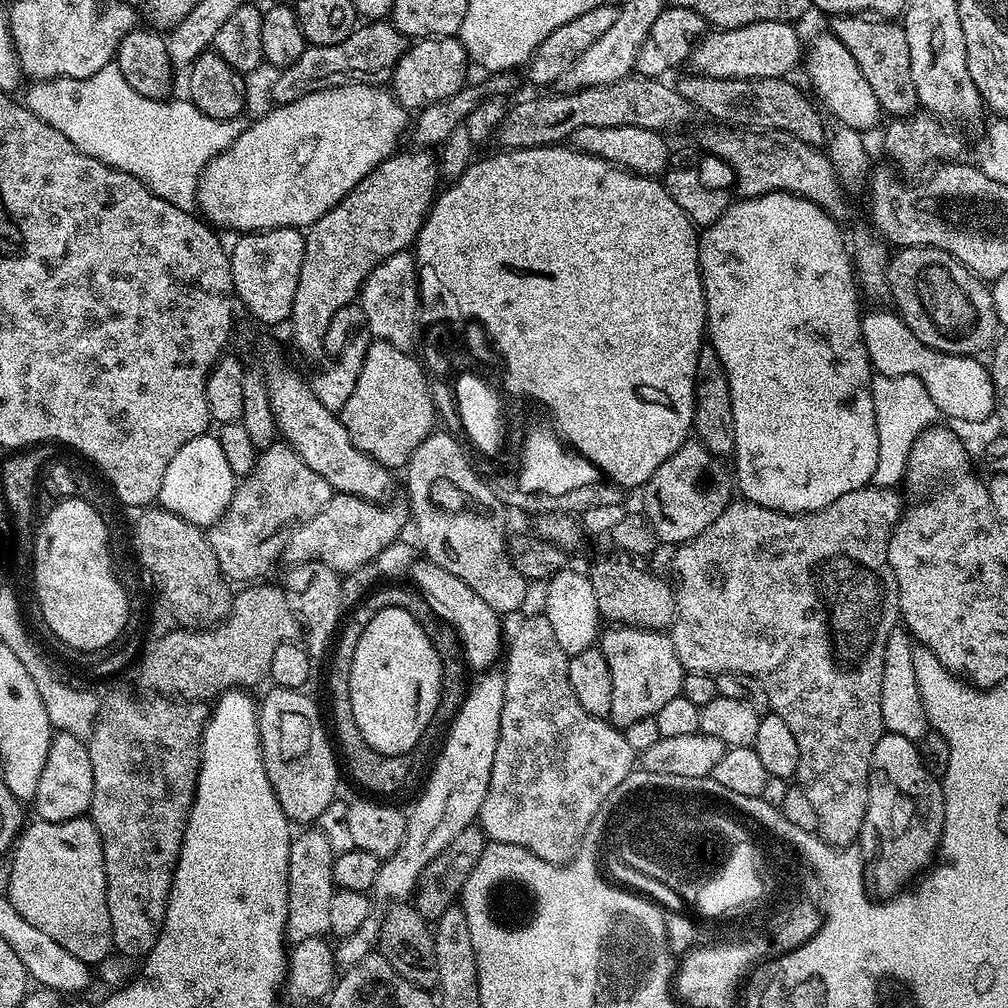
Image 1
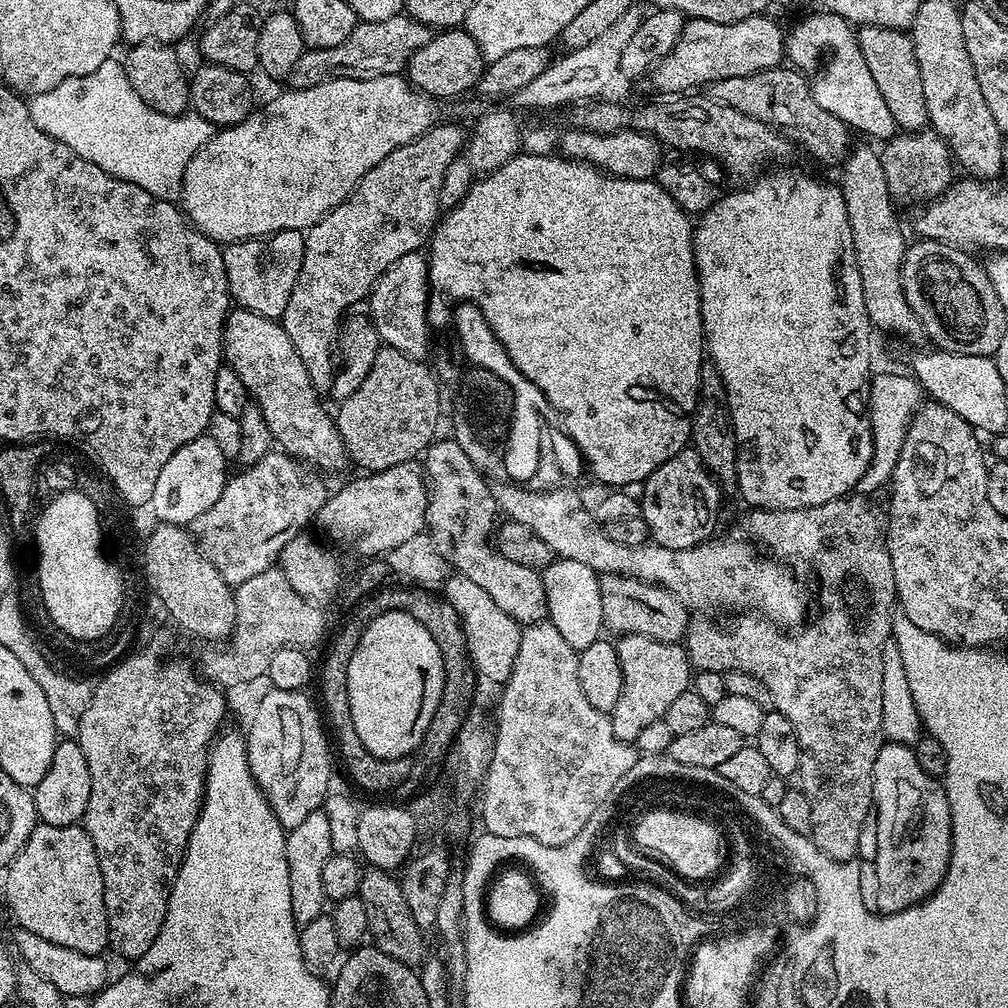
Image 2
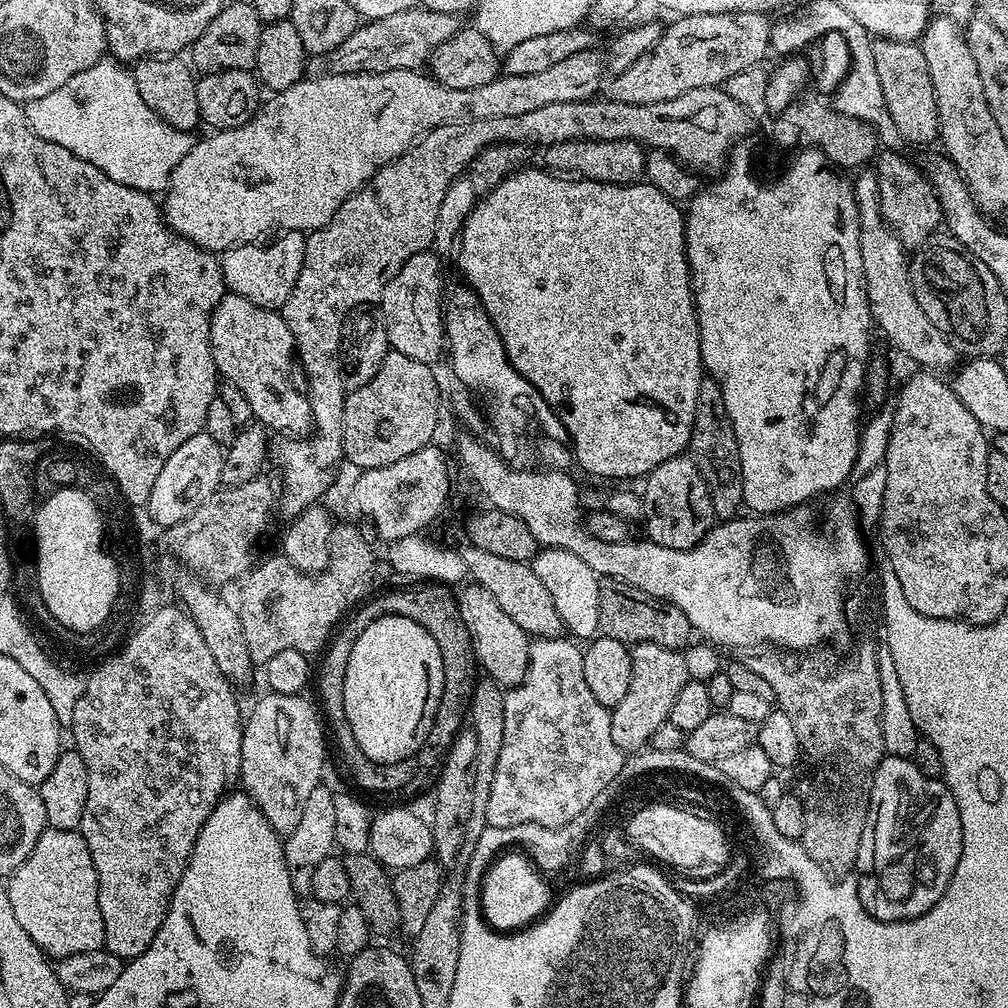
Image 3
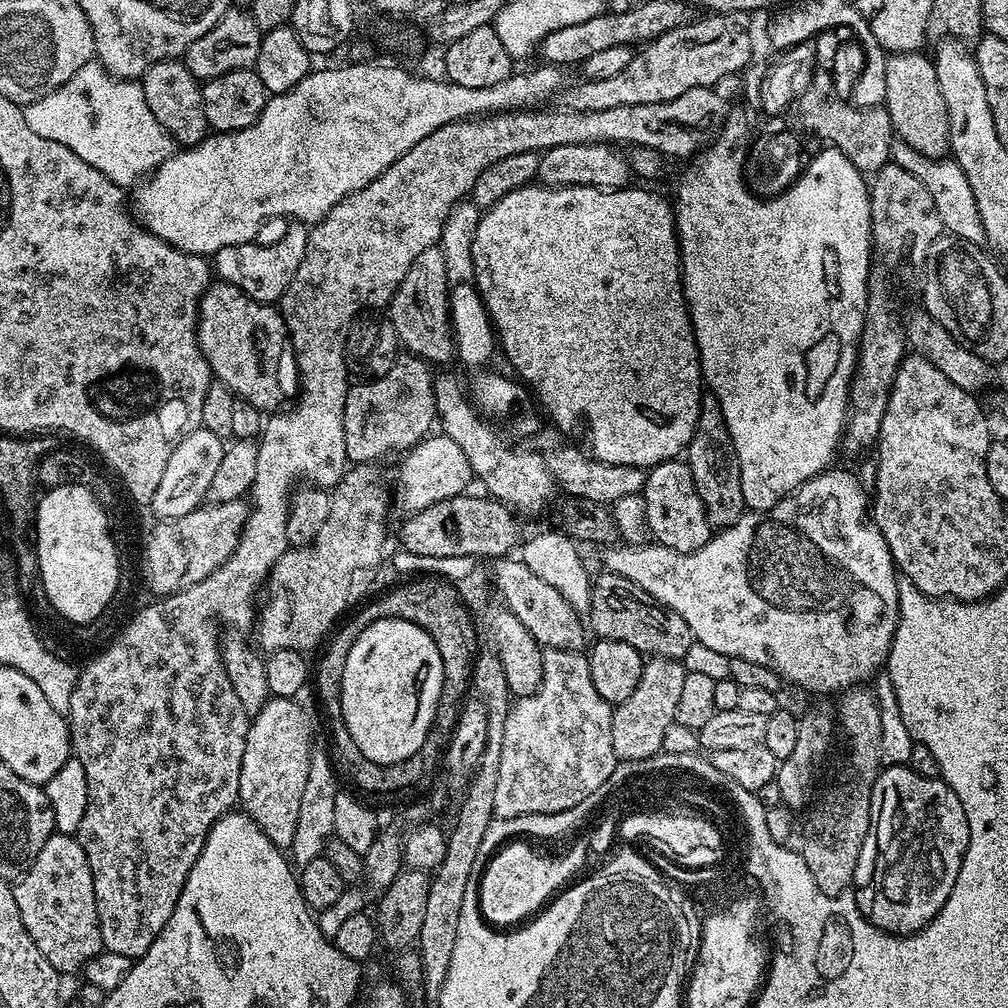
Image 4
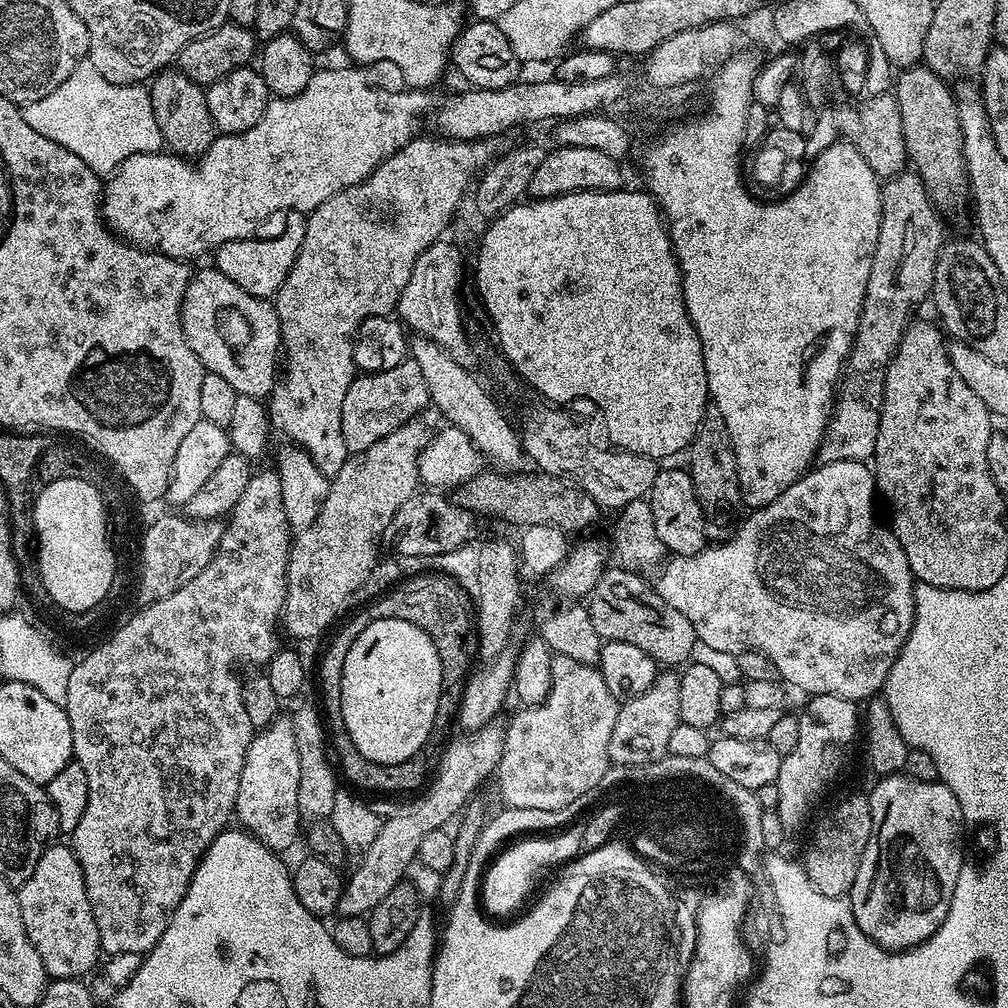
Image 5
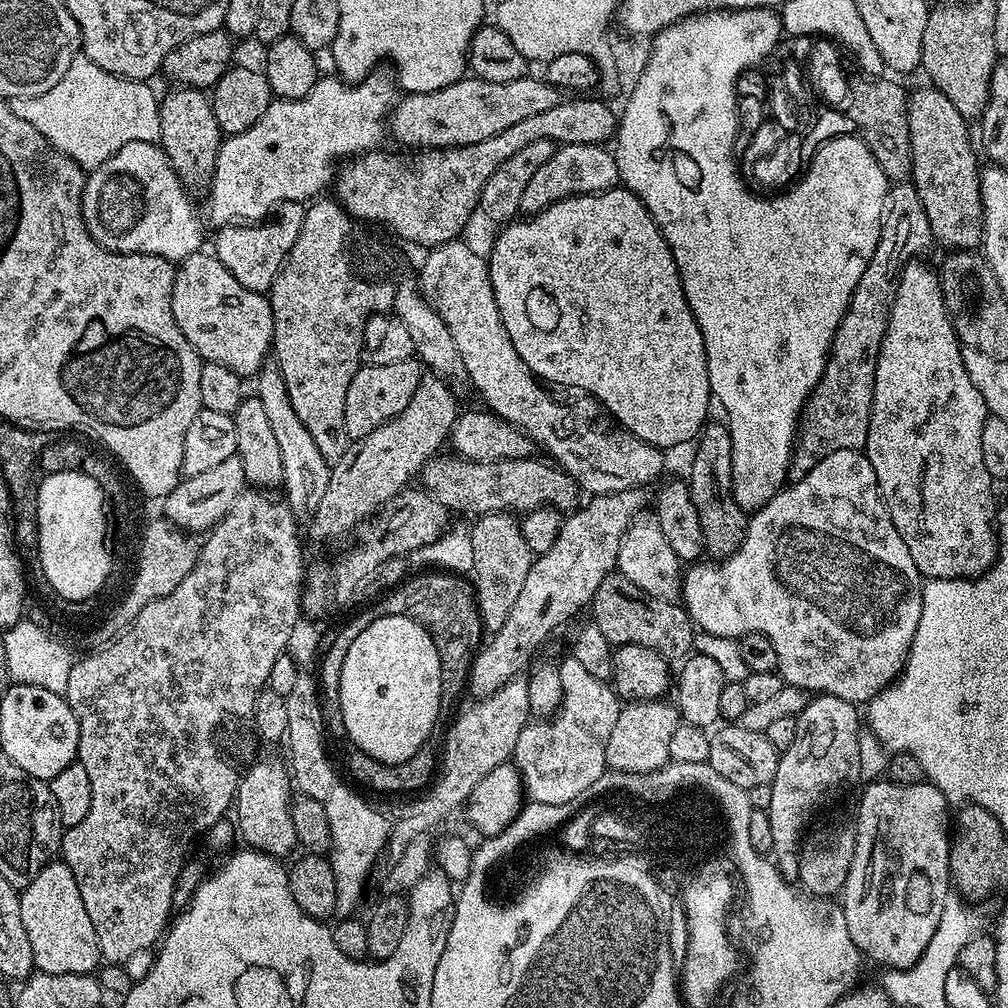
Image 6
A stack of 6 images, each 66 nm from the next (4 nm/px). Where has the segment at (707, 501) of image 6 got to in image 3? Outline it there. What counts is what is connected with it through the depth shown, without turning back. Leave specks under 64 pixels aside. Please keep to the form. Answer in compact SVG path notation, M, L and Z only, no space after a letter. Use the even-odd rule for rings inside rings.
M710 378L701 379L698 386L698 402L687 451L706 482L706 490L710 490L710 506L714 506L716 520L733 519L739 513L736 511L744 508L742 462L738 458L738 438L734 438L734 426L730 414L726 414L726 398L722 398L718 382Z

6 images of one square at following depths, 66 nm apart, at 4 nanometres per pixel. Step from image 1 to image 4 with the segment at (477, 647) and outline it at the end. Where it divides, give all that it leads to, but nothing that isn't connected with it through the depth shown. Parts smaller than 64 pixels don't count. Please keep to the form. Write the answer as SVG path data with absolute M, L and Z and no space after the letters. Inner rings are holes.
M473 570L470 575L464 577L459 585L460 597L474 613L479 631L485 637L488 635L492 639L491 651L496 653L496 660L502 662L502 674L506 674L506 686L511 690L513 697L529 696L534 694L534 690L538 690L538 686L542 682L542 658L545 649L534 638L534 634L530 634L530 630L526 630L526 626L522 626L522 622L518 622L518 618L514 618L514 614L509 608L503 606L491 608L488 605L490 580L487 575L485 576L480 573L480 570Z

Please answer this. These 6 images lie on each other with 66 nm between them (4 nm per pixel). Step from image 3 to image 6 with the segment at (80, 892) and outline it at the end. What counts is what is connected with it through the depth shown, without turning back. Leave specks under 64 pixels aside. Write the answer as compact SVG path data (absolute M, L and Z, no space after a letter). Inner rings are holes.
M50 862L20 892L22 926L26 926L26 938L30 938L32 963L46 974L95 973L101 967L102 957L98 946L98 934L94 934L94 922L86 914L82 894L78 894L78 882L70 874L70 866L62 862Z

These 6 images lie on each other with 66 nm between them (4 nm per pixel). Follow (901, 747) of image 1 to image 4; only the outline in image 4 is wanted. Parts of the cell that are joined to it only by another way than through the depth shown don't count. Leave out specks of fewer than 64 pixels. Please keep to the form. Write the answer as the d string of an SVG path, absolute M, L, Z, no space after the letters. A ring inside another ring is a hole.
M905 765L885 767L876 778L872 788L872 805L870 806L870 830L866 834L866 842L862 842L860 867L854 881L854 895L861 914L875 927L893 936L908 936L912 932L922 930L942 910L946 898L950 898L950 890L954 890L954 882L958 882L958 870L962 870L962 858L966 854L966 846L970 838L970 826L966 822L966 810L962 810L962 802L958 802L958 794L950 790L946 781L939 778L926 778L913 768Z

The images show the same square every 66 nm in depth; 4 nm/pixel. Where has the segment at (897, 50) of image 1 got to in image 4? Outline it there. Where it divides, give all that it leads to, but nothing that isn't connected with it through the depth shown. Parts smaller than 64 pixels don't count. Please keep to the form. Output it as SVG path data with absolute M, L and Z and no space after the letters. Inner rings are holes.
M923 51L894 52L886 62L886 98L883 107L890 114L893 133L914 146L926 156L943 157L949 151L950 122L946 114L946 102L942 99L942 90L938 87L936 65L924 57Z

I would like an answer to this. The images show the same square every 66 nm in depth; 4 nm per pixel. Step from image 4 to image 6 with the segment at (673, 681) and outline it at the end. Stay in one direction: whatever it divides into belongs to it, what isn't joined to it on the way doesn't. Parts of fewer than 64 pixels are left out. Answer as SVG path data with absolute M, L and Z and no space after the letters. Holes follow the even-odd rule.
M667 699L641 700L623 705L610 733L610 742L606 742L606 762L613 772L633 772L646 774L669 764L670 737L682 723L680 712L675 703Z

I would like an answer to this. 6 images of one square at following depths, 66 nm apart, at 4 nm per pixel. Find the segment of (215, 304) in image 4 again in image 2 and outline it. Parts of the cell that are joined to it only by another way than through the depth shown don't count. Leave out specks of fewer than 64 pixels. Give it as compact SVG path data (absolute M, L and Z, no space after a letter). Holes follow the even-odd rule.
M233 307L224 323L222 360L242 378L242 386L246 386L249 397L262 410L273 441L283 451L315 466L321 473L343 470L344 464L349 463L348 451L344 449L333 413L324 409L321 393L310 382L310 374L306 374L306 366L302 366L302 358L298 358L298 350L294 350L294 342L290 342L290 334L286 334L280 320Z

